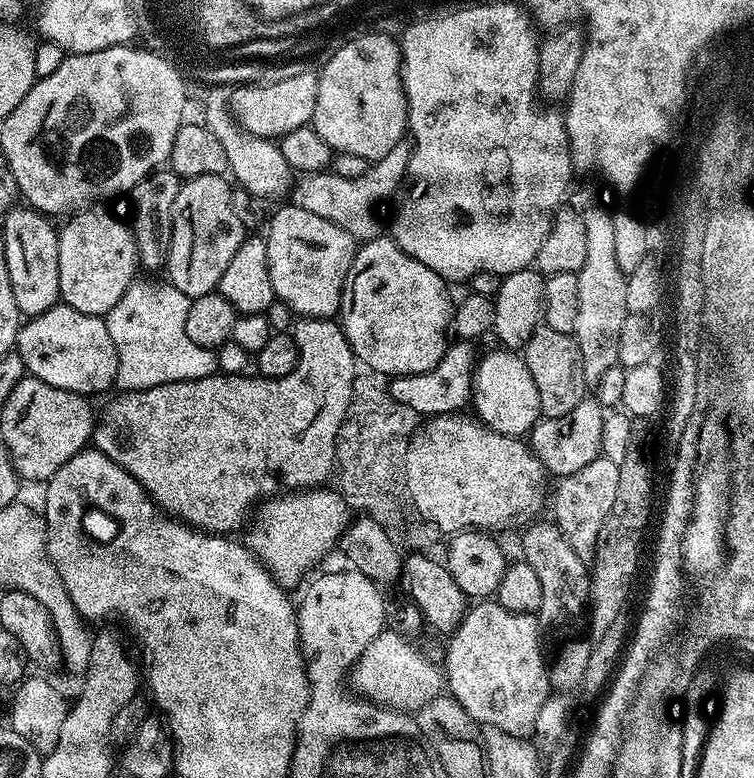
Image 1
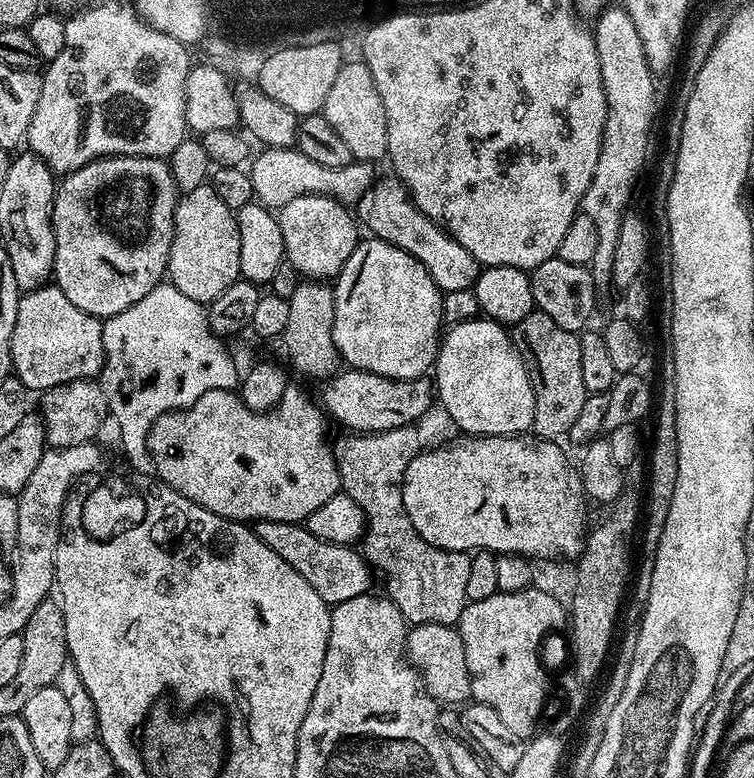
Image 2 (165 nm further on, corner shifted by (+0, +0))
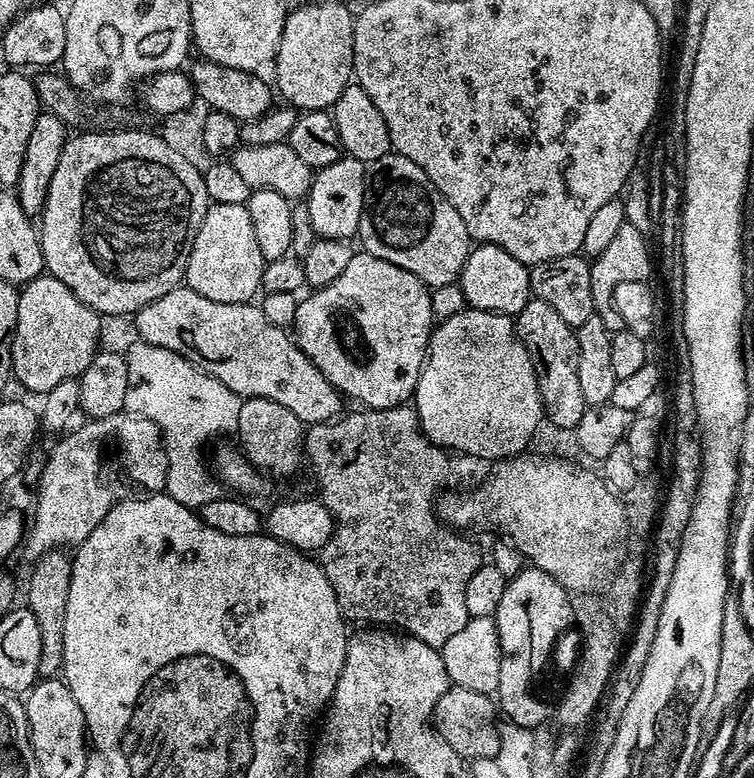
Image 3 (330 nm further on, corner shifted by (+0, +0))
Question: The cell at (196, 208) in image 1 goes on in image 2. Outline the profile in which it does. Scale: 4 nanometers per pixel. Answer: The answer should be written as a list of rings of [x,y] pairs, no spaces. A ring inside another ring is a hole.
[[[207,183],[179,197],[174,214],[174,242],[170,246],[167,279],[186,298],[209,305],[226,286],[241,279],[236,213]]]

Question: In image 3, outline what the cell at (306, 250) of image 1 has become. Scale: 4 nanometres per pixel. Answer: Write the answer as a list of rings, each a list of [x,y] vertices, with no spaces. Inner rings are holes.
[[[347,154],[341,155],[339,160],[332,160],[313,175],[306,203],[310,226],[316,231],[317,237],[351,241],[359,233],[366,190],[365,175],[366,165]]]

